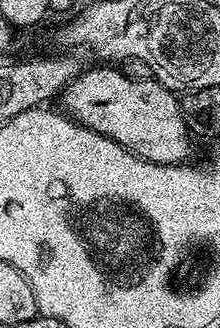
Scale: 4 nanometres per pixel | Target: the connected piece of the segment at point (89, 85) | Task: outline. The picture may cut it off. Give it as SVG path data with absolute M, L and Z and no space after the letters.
M114 66L98 67L102 68L87 67L62 91L60 102L65 115L104 138L112 138L112 142L141 160L153 164L187 163L192 137L186 129L179 97L153 78L137 80L117 72Z

